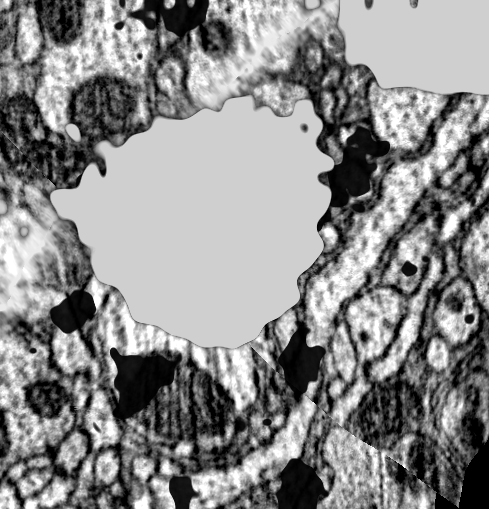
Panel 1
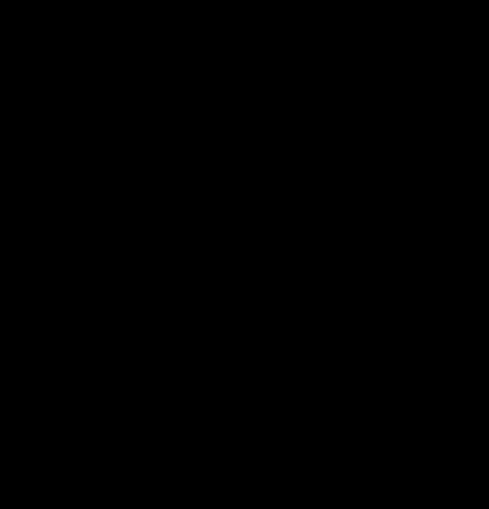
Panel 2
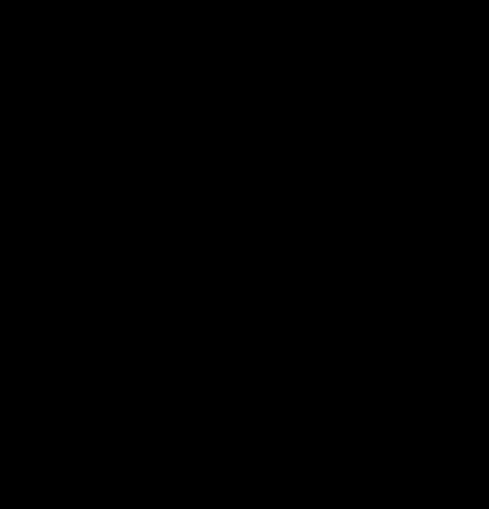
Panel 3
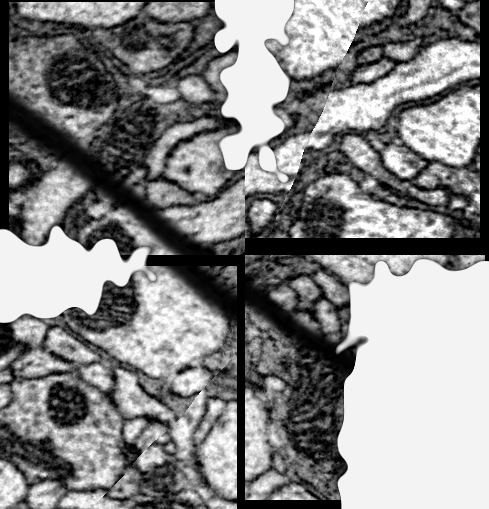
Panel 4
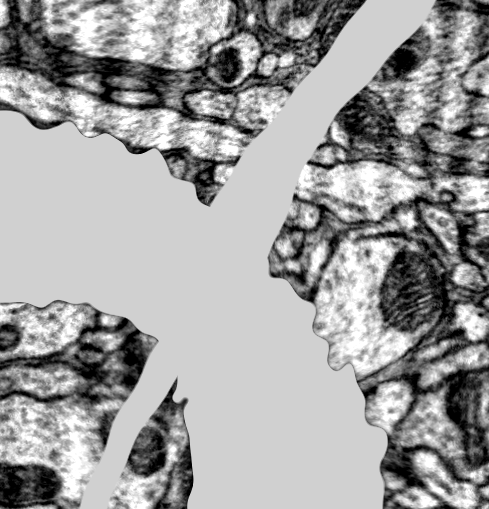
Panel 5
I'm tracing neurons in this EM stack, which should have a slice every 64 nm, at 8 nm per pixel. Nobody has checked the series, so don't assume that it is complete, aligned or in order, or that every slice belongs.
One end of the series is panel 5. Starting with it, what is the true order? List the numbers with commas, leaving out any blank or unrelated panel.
5, 4, 1

